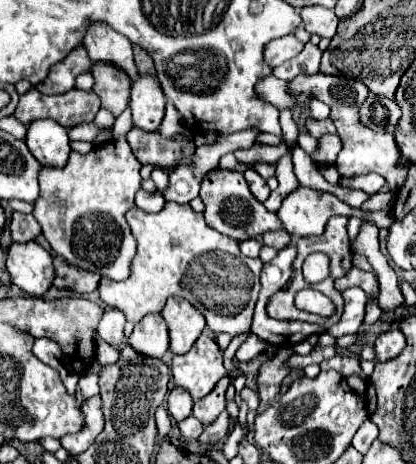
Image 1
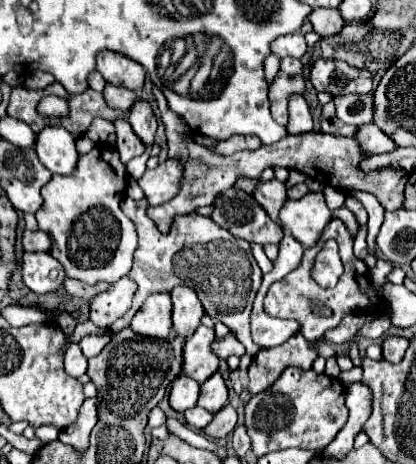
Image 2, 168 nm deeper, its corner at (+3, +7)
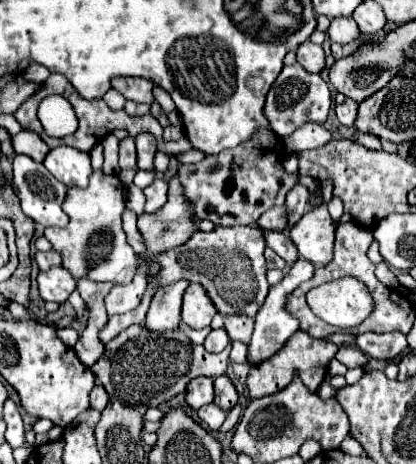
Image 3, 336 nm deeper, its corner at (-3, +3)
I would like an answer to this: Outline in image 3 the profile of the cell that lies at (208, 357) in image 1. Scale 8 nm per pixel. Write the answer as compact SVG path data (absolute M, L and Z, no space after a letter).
M212 329L204 341L204 347L208 351L222 351L226 345L230 343L230 337L226 333L226 329Z

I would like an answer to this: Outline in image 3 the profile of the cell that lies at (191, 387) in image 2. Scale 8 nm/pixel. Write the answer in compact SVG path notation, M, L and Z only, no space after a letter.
M196 377L194 381L188 383L186 389L186 403L198 411L202 405L208 405L214 401L214 387L210 377Z

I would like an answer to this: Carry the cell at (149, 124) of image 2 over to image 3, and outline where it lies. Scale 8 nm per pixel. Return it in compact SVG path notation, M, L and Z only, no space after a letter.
M152 133L136 135L136 149L138 149L138 167L140 169L154 169L154 155L156 155L156 137Z

